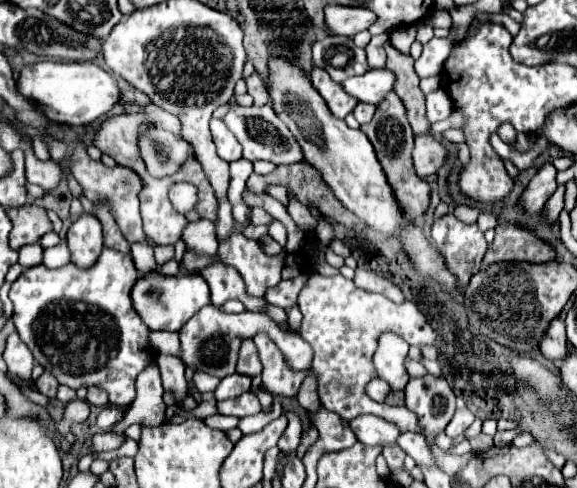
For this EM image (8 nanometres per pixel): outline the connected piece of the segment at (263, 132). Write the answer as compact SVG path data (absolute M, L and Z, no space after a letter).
M230 103L230 111L224 115L224 123L234 133L238 143L242 145L242 149L244 149L242 157L248 161L264 159L264 161L272 161L276 165L290 165L294 161L302 161L302 151L300 151L296 139L290 135L288 127L278 119L278 115L274 117L272 105L244 107L240 103Z

